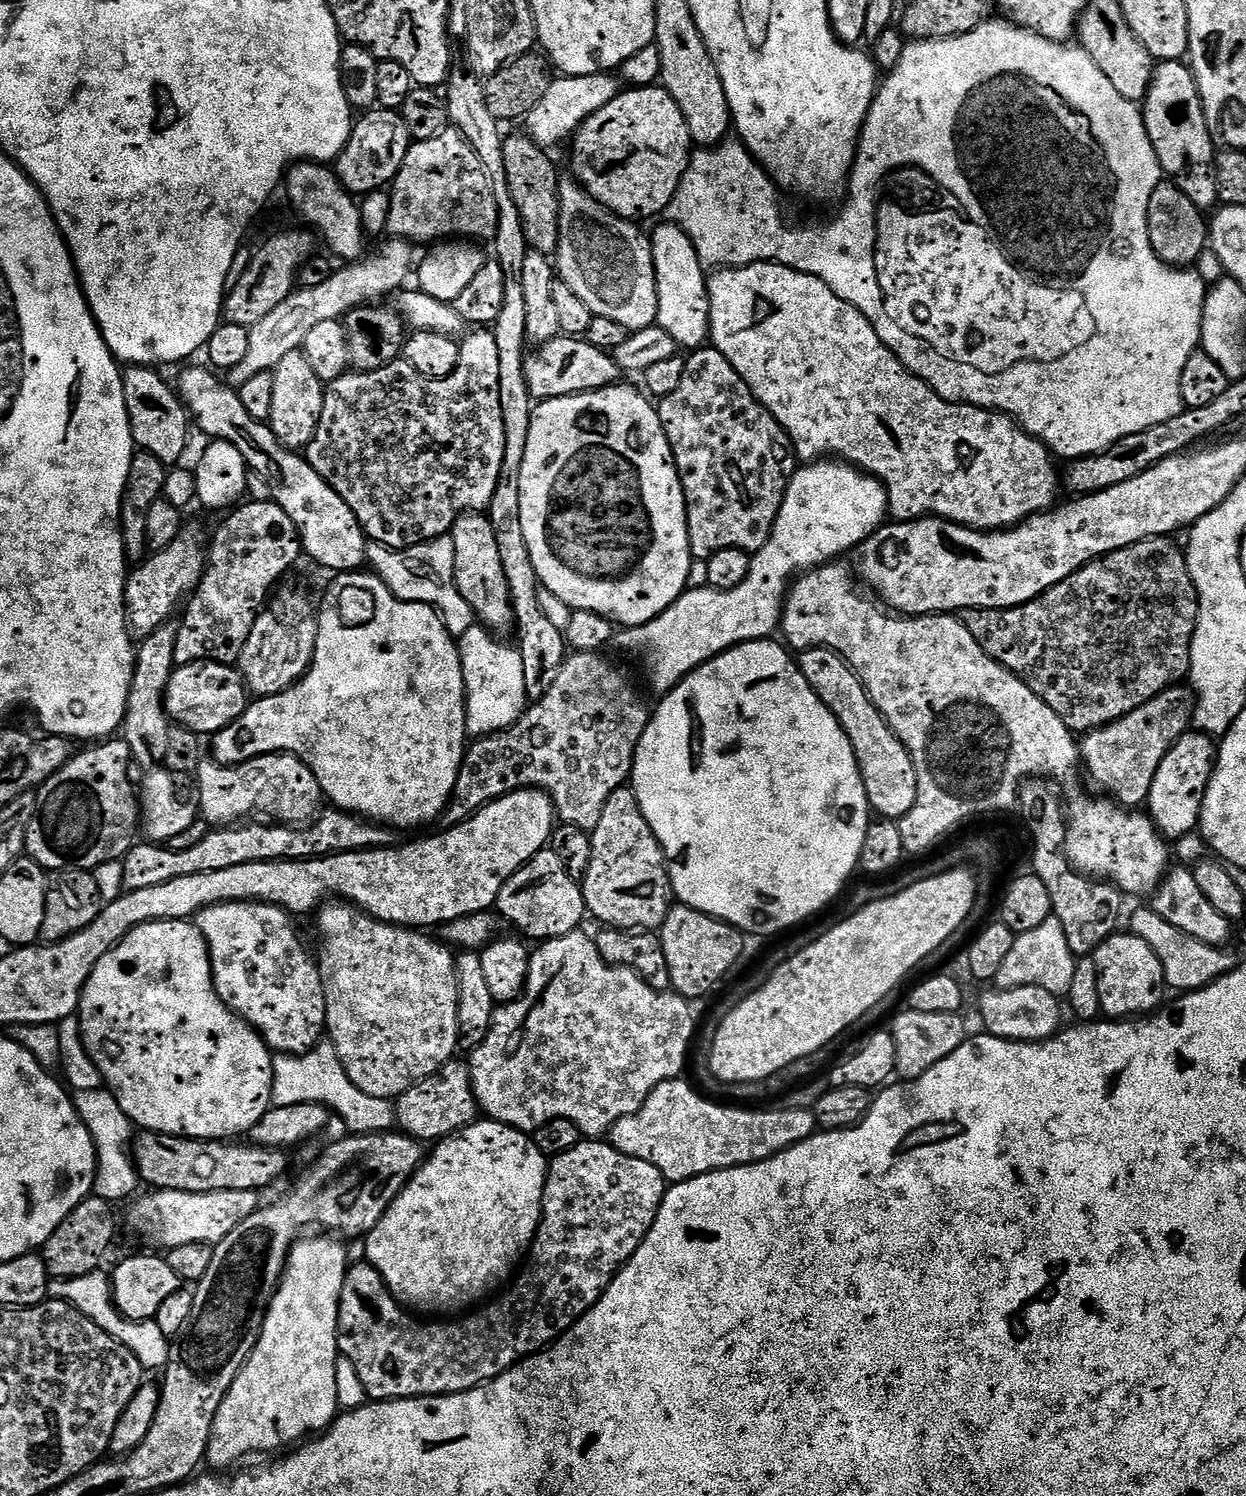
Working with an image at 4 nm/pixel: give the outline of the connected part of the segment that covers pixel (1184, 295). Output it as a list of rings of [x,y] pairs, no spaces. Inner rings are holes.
[[[989,22],[978,26],[970,34],[962,34],[945,40],[914,40],[905,43],[902,58],[883,77],[868,116],[864,120],[864,131],[860,133],[860,146],[856,150],[856,163],[852,165],[850,183],[847,185],[848,201],[844,209],[837,214],[836,220],[829,224],[808,224],[805,228],[787,228],[784,225],[784,212],[780,209],[781,193],[776,181],[748,152],[747,146],[739,139],[729,138],[716,148],[702,148],[693,151],[692,161],[688,163],[686,174],[674,194],[666,213],[671,223],[677,224],[694,242],[698,258],[706,266],[719,270],[722,268],[744,268],[747,264],[781,264],[799,272],[816,276],[838,298],[850,302],[874,326],[878,338],[895,354],[922,382],[933,388],[943,400],[952,404],[972,404],[976,408],[990,408],[1012,417],[1029,436],[1041,440],[1057,457],[1065,456],[1065,461],[1079,460],[1082,456],[1094,456],[1105,452],[1108,445],[1117,444],[1130,434],[1138,434],[1166,418],[1185,409],[1180,393],[1182,370],[1192,353],[1201,347],[1200,327],[1204,313],[1206,283],[1196,270],[1181,270],[1156,257],[1156,251],[1150,246],[1148,233],[1148,207],[1150,194],[1162,183],[1162,169],[1154,154],[1154,146],[1146,134],[1144,113],[1133,101],[1122,98],[1114,90],[1110,78],[1098,70],[1094,58],[1079,46],[1068,42],[1048,40],[1028,28],[1021,28],[1011,22],[995,24]],[[898,163],[918,164],[926,170],[928,176],[928,198],[932,204],[932,214],[914,216],[908,212],[888,210],[880,218],[880,288],[876,288],[876,272],[872,272],[872,188],[880,180],[884,168],[898,166]],[[962,212],[966,216],[956,216]],[[972,220],[978,222],[978,228],[972,230]],[[964,228],[968,232],[978,232],[976,238],[986,236],[996,242],[958,242],[958,232]],[[910,286],[950,286],[950,296],[958,296],[958,352],[932,352],[926,344],[904,336],[888,316],[892,316],[894,296],[902,294]]]

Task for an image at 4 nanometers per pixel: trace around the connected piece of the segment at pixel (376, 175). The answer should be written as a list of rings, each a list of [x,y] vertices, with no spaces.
[[[377,106],[361,116],[364,117],[353,123],[350,138],[334,161],[336,177],[346,191],[357,198],[387,189],[396,179],[398,170],[402,170],[402,162],[406,162],[406,154],[414,142],[410,130],[406,130],[406,122],[395,108]]]

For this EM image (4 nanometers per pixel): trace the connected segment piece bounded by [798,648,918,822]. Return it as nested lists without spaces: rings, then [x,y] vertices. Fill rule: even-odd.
[[[805,648],[799,653],[798,663],[814,694],[822,698],[830,714],[838,718],[846,738],[850,738],[862,782],[866,786],[869,809],[875,815],[877,812],[892,820],[888,822],[898,822],[903,816],[910,814],[918,798],[918,774],[914,770],[914,762],[878,706],[874,706],[856,671],[837,652],[831,652],[828,648]]]

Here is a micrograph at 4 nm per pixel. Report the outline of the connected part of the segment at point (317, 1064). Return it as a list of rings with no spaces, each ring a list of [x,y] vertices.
[[[331,1042],[315,1044],[301,1056],[277,1055],[272,1061],[272,1102],[275,1106],[298,1106],[306,1102],[323,1104],[329,1113],[340,1115],[349,1133],[372,1136],[375,1132],[391,1132],[397,1127],[396,1106],[392,1100],[362,1094],[346,1074]]]

